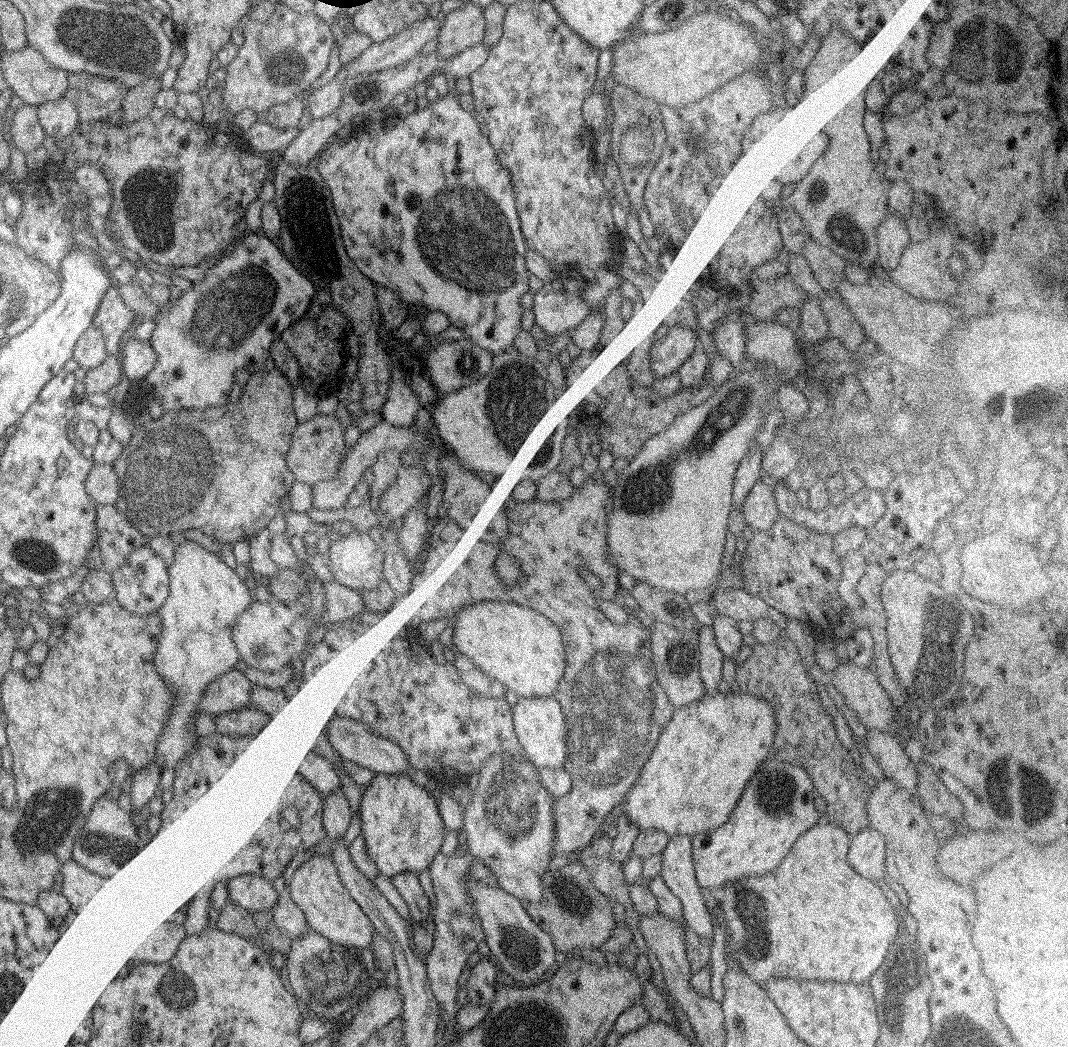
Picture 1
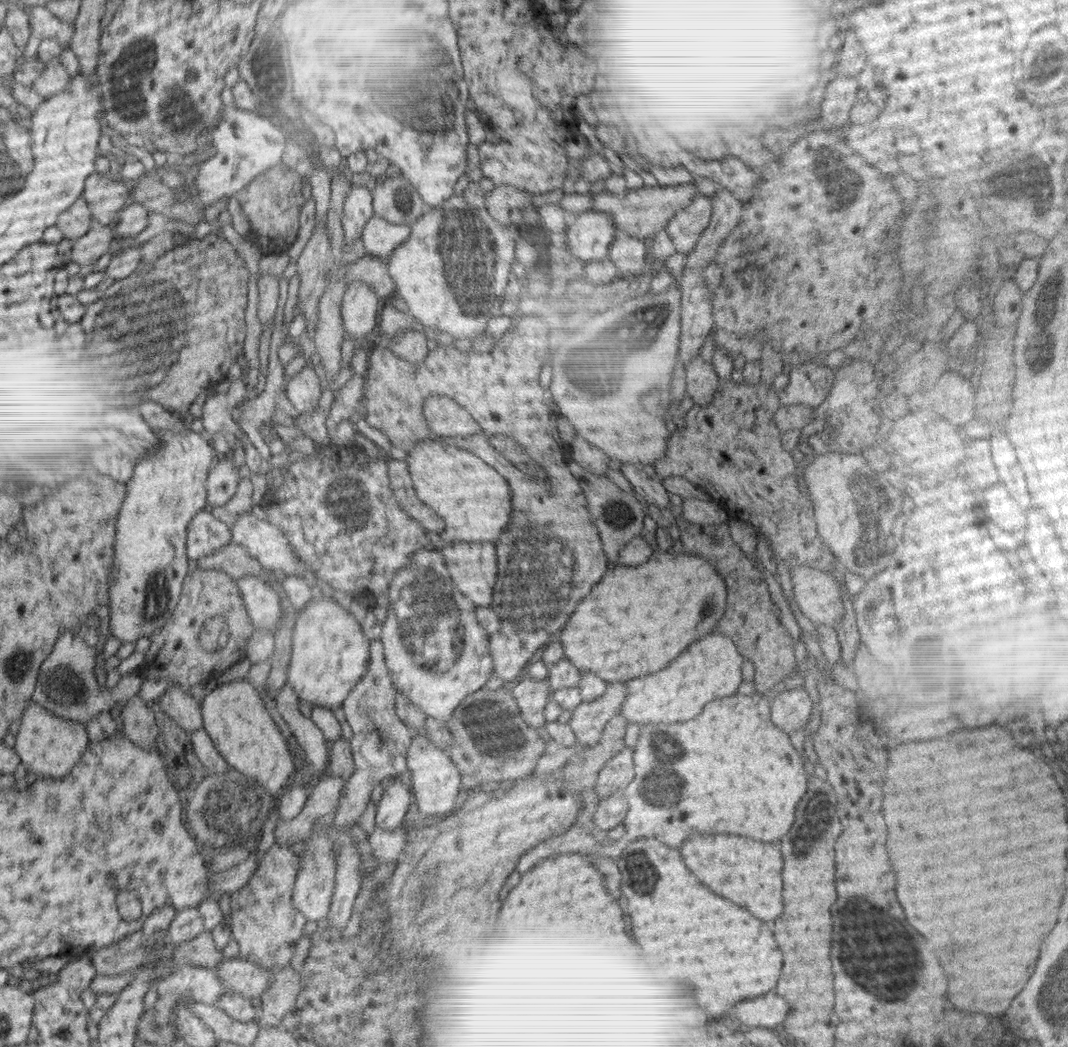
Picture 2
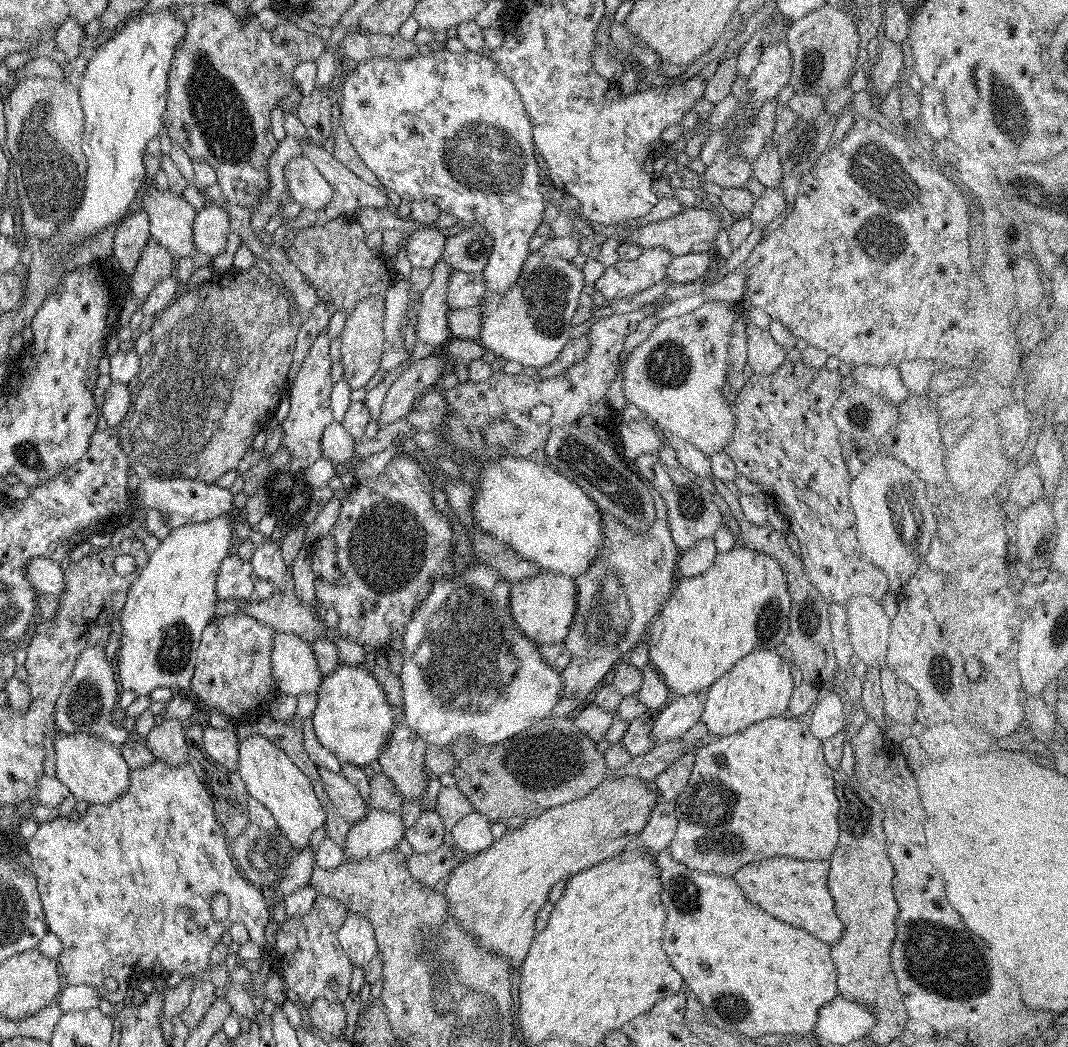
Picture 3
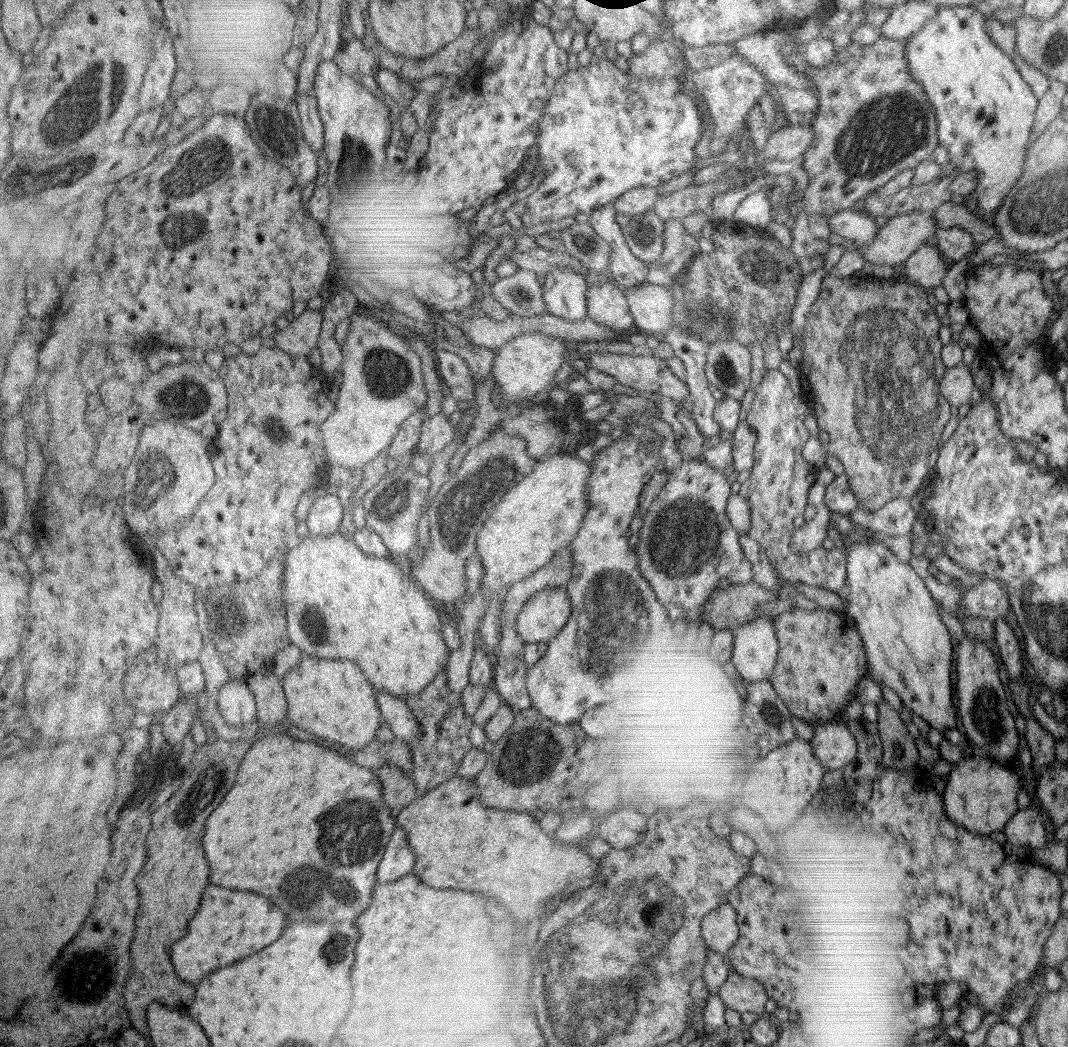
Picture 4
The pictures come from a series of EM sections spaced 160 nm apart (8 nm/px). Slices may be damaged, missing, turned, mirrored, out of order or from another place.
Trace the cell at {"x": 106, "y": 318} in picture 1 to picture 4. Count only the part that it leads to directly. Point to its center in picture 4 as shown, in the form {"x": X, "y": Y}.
{"x": 903, "y": 236}

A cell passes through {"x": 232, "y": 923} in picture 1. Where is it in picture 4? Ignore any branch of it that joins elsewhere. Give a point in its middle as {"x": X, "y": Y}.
{"x": 900, "y": 752}

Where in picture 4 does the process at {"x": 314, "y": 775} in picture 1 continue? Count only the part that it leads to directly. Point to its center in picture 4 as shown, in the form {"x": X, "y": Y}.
{"x": 755, "y": 649}

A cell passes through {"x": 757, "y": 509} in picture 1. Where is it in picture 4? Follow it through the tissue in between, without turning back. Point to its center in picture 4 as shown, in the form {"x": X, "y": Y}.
{"x": 301, "y": 337}

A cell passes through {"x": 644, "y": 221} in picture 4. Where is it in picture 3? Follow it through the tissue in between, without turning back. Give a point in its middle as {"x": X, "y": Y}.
{"x": 424, "y": 246}

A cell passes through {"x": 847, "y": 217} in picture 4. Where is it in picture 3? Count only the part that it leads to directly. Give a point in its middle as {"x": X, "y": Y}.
{"x": 210, "y": 229}

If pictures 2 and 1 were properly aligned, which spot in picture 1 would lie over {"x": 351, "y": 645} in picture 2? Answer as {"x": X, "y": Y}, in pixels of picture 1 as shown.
{"x": 426, "y": 821}

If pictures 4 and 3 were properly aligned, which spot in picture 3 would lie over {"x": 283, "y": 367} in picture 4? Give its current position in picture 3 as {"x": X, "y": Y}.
{"x": 777, "y": 371}

